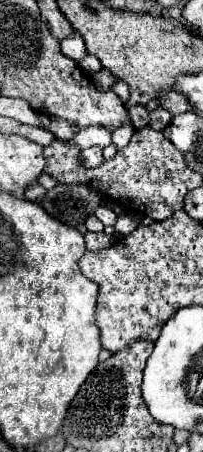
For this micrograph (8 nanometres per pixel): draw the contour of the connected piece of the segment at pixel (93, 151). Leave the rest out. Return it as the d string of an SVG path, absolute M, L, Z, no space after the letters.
M93 146L93 148L85 148L79 152L79 162L85 166L85 168L95 168L103 162L103 150Z

